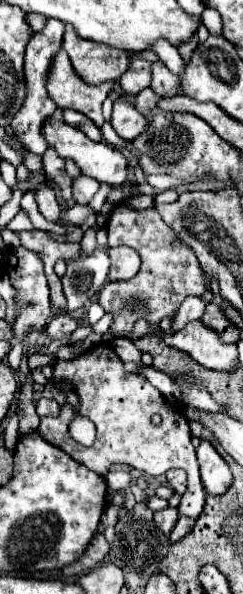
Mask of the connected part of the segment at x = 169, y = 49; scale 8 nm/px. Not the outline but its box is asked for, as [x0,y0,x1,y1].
[152,42,184,76]

